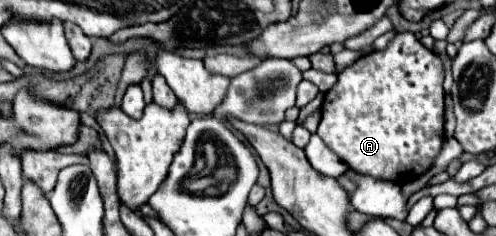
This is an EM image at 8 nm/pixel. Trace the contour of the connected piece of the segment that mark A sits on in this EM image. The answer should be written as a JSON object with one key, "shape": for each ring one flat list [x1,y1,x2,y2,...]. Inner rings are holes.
{"shape":[[402,32,396,34,388,46,384,50,376,50,372,54,360,56,352,66,348,66,342,74,338,74,338,82,324,94,324,104,322,104,322,122,318,126,318,136,356,172,360,174,368,174,372,178,380,178,380,180,390,180,390,182,398,182,398,184,406,184,412,182,414,178,422,176,434,162,436,154,442,148,444,142,444,90,442,90,442,82,444,82,444,68,442,68,442,60,430,52,412,32]]}

